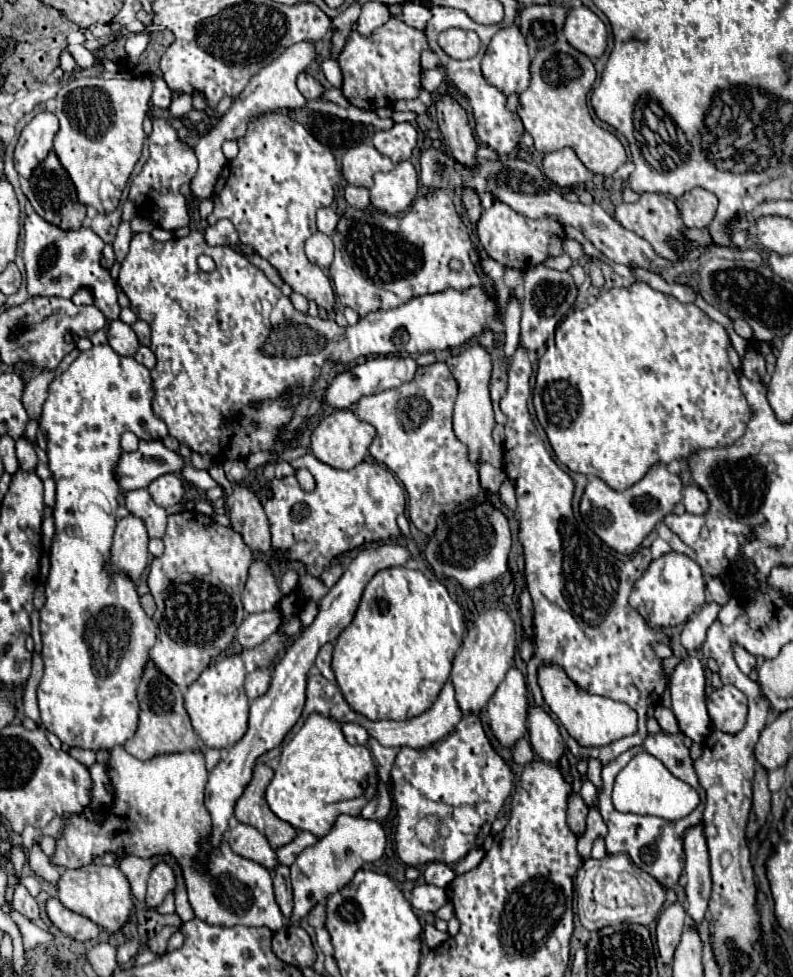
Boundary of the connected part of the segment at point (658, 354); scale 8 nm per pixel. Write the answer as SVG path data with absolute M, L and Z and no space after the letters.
M634 282L628 288L612 288L612 290L602 292L594 306L574 308L574 310L570 310L566 314L562 324L556 328L556 348L558 348L558 358L562 362L560 364L562 368L560 366L556 366L556 368L538 368L538 384L534 386L534 392L536 392L534 394L534 408L536 408L538 422L546 430L550 446L556 452L556 458L562 464L566 464L574 472L598 476L614 490L630 488L656 462L670 464L672 460L688 458L690 452L694 452L698 448L722 448L724 444L728 446L728 444L736 442L746 430L746 424L750 420L750 406L744 400L744 396L740 400L738 376L736 376L736 372L734 372L734 368L732 368L732 364L728 360L728 352L726 352L728 334L726 334L724 326L710 320L710 316L706 312L702 312L696 304L682 304L674 296L662 294L662 292L650 288L644 282L640 282L640 284Z

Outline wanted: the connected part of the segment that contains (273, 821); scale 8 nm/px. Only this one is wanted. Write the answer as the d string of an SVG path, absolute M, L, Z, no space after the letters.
M256 764L254 768L254 776L252 776L252 782L246 786L244 794L238 798L236 802L236 812L234 816L238 818L238 822L242 824L250 824L254 826L256 830L260 830L270 846L274 850L278 850L280 846L288 844L294 840L296 836L296 830L294 826L290 826L288 822L280 820L266 804L266 798L264 798L264 792L266 792L266 786L270 784L274 772L270 766L266 764Z

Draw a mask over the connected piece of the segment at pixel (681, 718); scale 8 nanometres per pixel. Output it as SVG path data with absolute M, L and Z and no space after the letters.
M680 660L676 668L672 670L668 678L668 688L670 688L670 698L672 698L672 710L678 718L680 732L684 736L690 736L694 742L702 742L708 732L712 732L712 722L706 712L706 698L704 698L704 666L700 660Z

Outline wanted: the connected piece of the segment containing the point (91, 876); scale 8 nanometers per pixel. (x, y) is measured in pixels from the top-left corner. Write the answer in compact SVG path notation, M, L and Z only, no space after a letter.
M88 864L82 868L66 868L66 870L62 870L62 876L60 876L56 888L58 888L58 900L68 910L90 918L98 926L106 928L110 934L118 932L126 924L126 920L132 912L130 884L118 866Z

